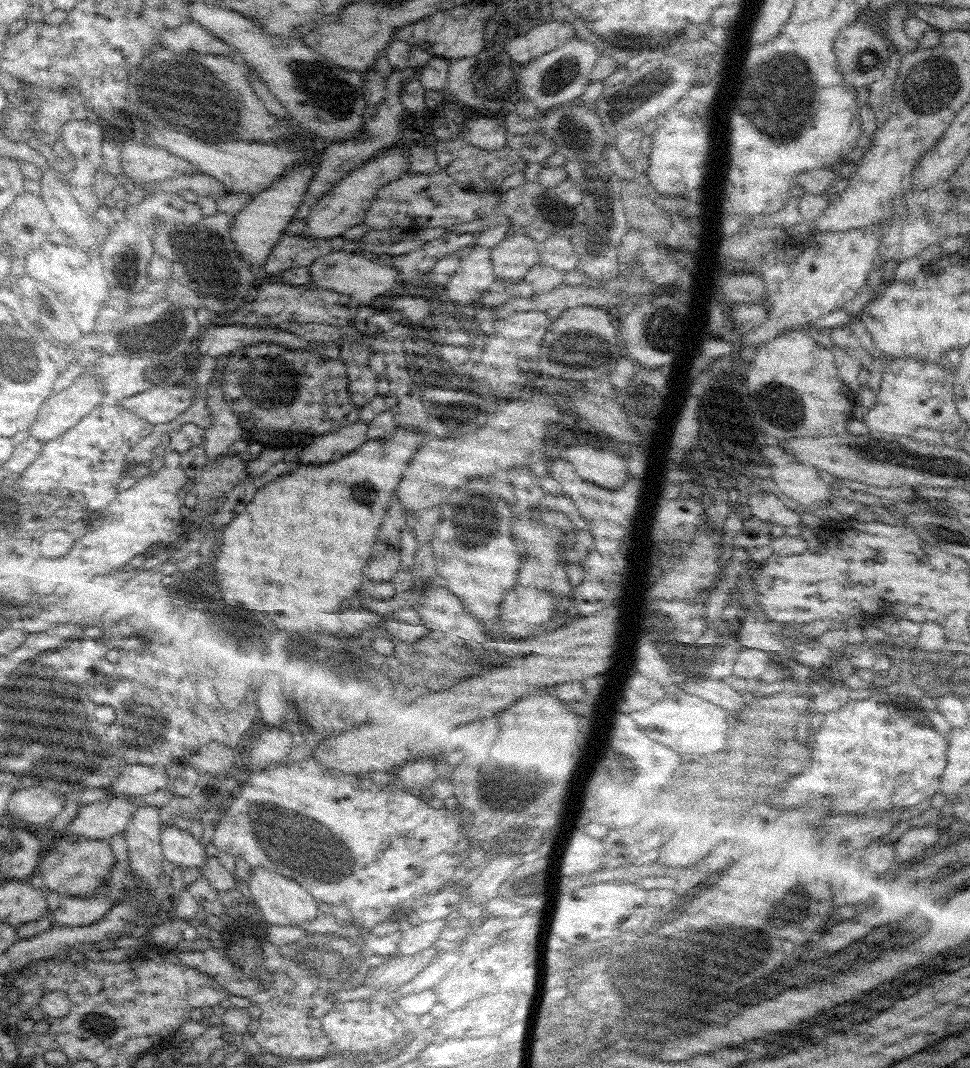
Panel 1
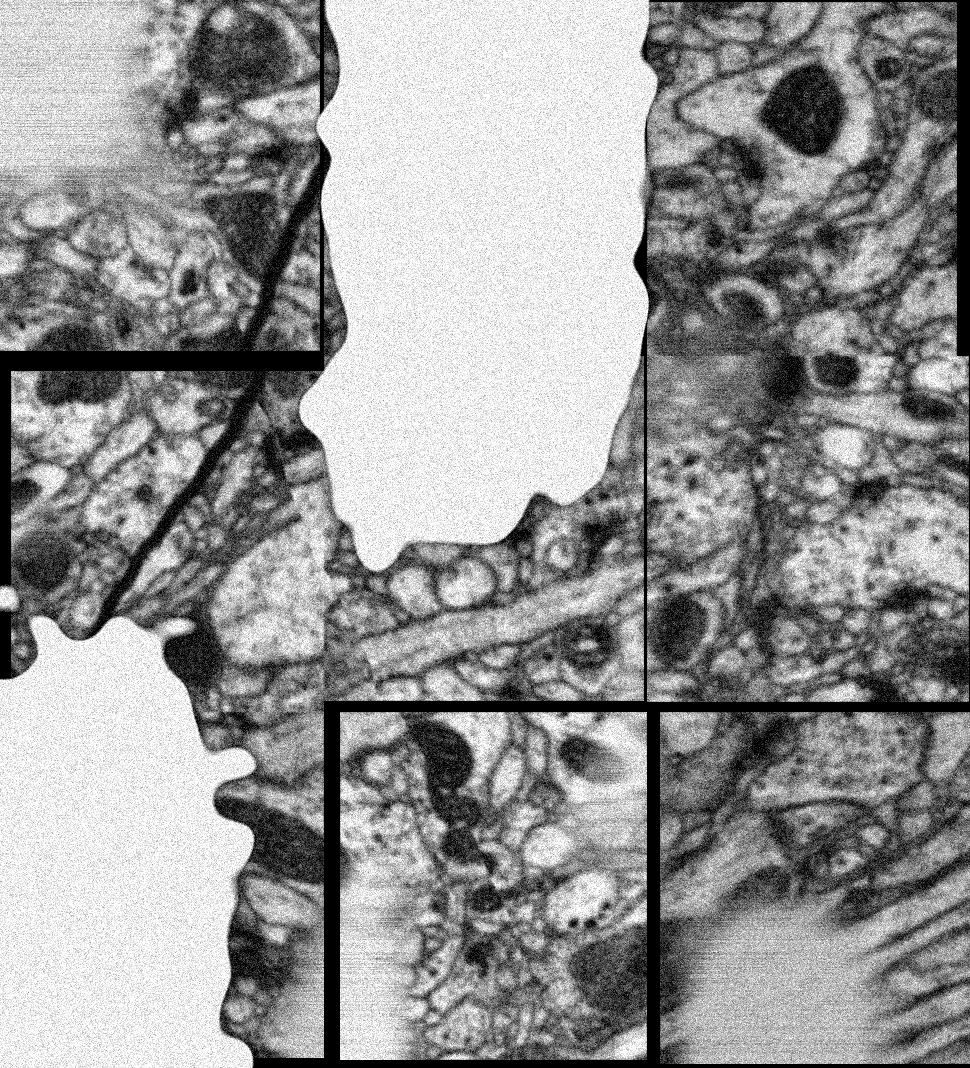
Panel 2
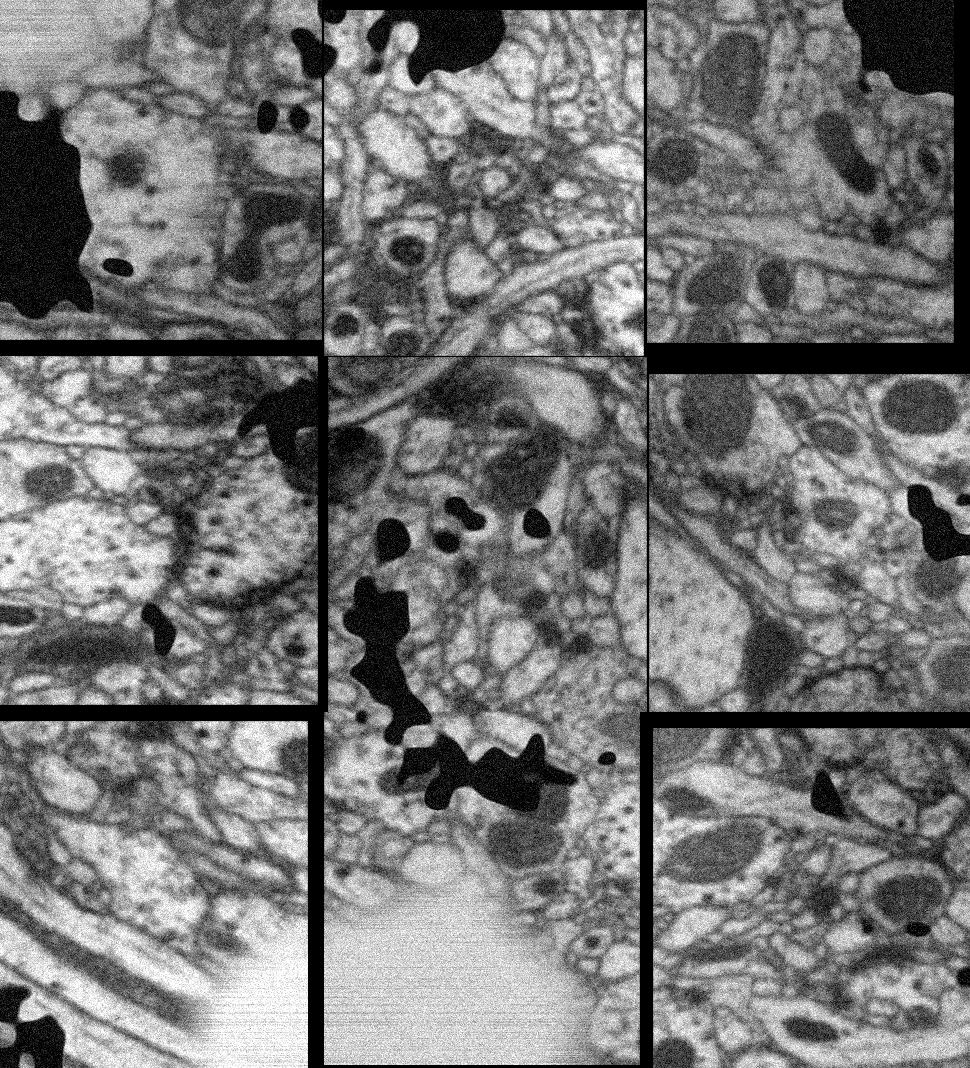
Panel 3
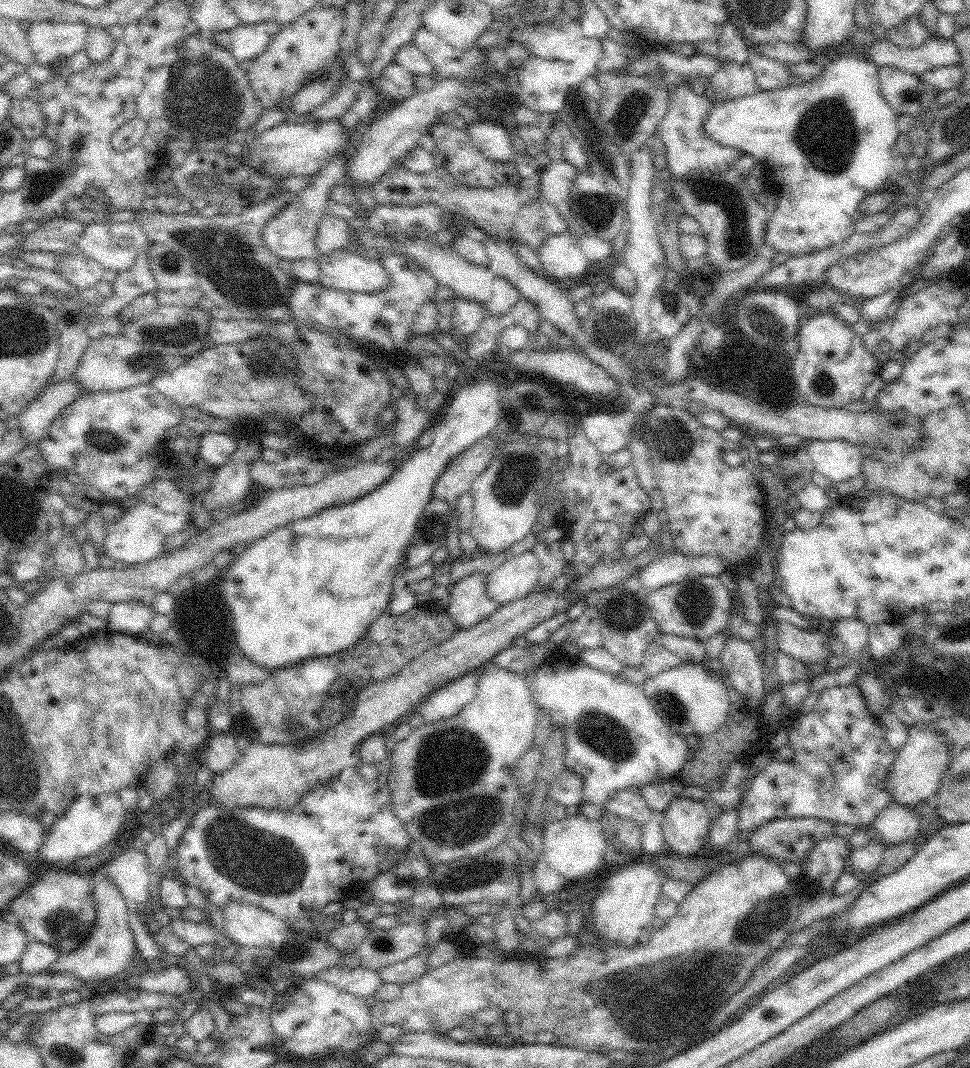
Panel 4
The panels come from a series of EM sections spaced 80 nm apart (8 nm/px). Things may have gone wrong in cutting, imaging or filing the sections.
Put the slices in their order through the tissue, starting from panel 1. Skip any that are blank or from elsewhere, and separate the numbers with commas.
1, 2, 4, 3

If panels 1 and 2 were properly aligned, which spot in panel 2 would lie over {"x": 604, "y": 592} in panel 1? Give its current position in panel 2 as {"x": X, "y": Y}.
{"x": 555, "y": 564}

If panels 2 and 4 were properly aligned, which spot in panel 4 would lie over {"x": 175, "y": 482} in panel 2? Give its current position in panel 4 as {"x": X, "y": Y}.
{"x": 128, "y": 427}

